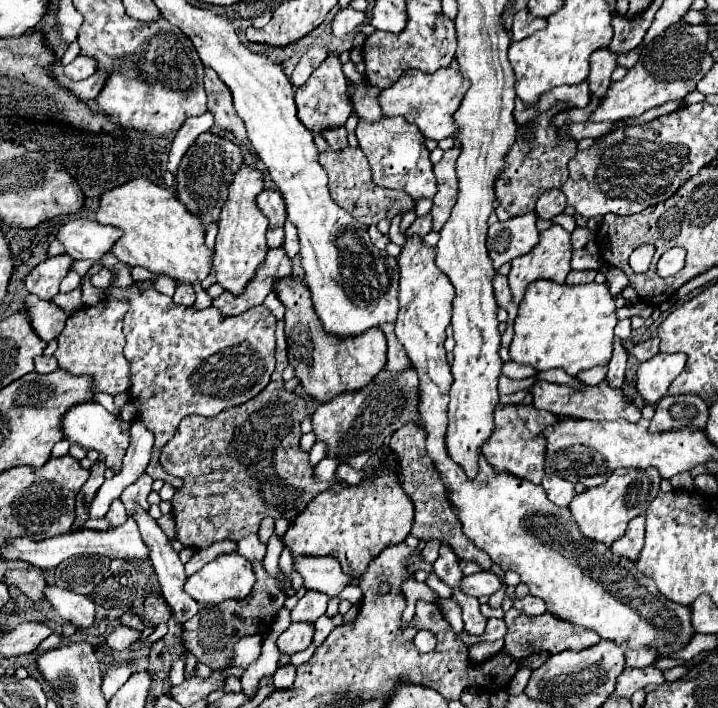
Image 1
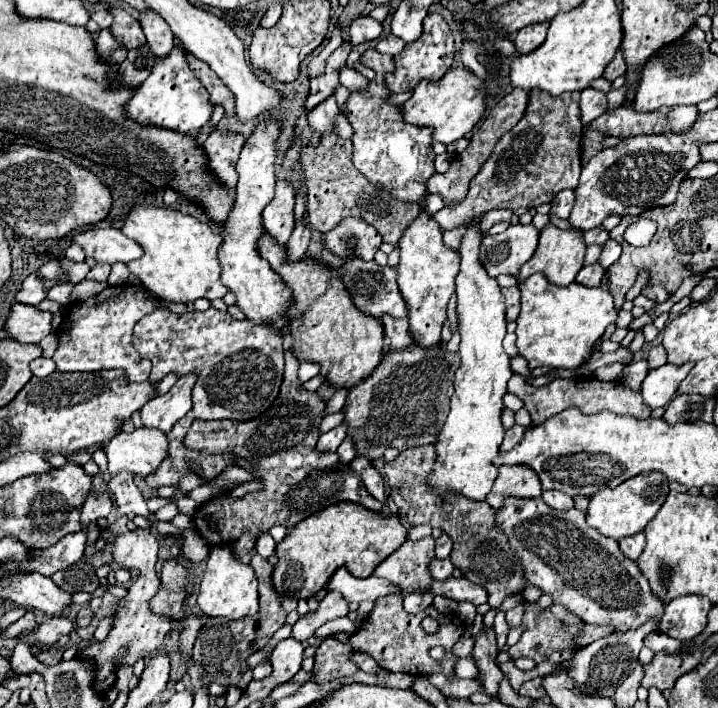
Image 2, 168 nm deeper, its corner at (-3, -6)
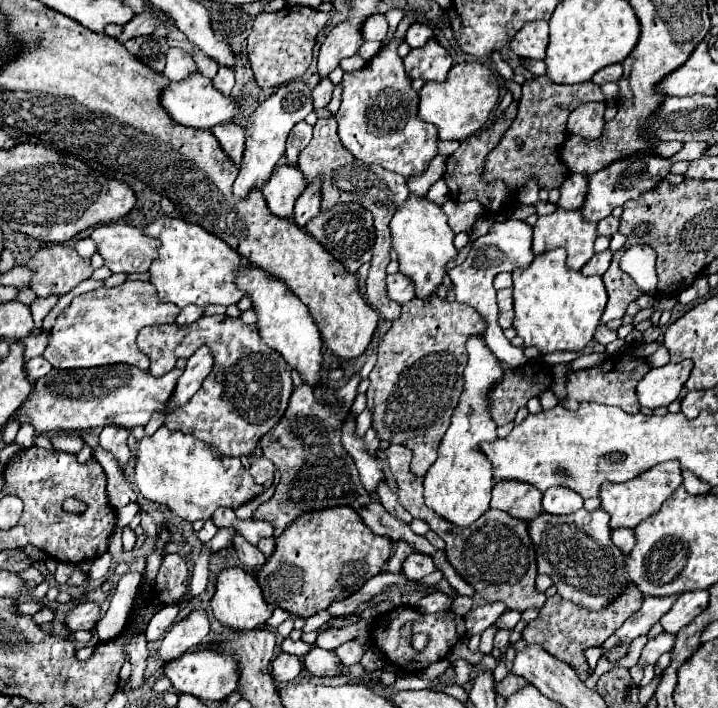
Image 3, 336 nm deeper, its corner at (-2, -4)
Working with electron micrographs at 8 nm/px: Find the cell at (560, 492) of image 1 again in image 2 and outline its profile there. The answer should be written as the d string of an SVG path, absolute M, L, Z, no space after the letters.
M550 490L550 492L544 492L542 498L544 498L544 502L546 502L550 508L556 508L556 510L570 510L570 508L574 506L572 498L566 496L564 492L554 492L554 490Z

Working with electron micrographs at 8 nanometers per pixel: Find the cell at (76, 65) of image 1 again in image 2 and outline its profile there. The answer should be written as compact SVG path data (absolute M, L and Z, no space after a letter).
M108 28L100 30L100 34L98 34L96 52L98 52L100 60L104 60L108 64L120 64L126 58L126 50L122 50L122 46L116 44L116 40Z

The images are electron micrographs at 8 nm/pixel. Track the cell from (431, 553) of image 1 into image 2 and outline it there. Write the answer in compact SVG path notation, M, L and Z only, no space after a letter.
M442 532L442 536L436 540L436 558L448 558L452 552L452 540Z

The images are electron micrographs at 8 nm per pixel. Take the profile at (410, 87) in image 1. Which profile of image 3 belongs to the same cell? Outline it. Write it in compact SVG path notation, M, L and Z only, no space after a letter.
M461 62L451 68L445 82L427 82L419 96L419 118L439 128L439 140L465 140L487 124L499 100L499 78L479 62Z

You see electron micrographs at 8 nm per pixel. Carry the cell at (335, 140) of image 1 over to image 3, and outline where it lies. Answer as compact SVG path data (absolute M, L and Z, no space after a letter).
M321 78L319 84L313 88L313 100L315 100L315 108L325 108L331 100L331 92L333 92L333 84L329 78Z

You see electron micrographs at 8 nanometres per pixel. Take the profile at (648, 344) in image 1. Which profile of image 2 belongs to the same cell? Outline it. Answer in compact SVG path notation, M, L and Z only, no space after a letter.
M654 346L648 352L648 366L650 368L658 368L662 364L666 364L666 350L664 350L664 346Z

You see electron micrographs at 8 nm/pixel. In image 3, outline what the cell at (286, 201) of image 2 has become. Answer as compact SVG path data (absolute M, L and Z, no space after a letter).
M281 164L273 170L271 178L265 182L261 192L267 200L269 210L275 216L287 218L293 214L293 204L305 190L305 186L307 186L305 176L301 174L301 170L297 166Z

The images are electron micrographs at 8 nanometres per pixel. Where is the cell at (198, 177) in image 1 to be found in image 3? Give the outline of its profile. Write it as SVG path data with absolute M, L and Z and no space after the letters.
M225 122L225 124L215 126L211 132L219 140L225 154L229 154L229 158L235 164L241 164L243 150L245 150L245 130L241 126L237 126L235 122Z

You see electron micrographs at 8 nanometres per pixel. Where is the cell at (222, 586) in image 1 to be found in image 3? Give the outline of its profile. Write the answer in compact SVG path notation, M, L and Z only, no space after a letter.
M227 568L217 578L217 590L211 600L211 612L213 616L233 630L255 630L267 622L267 618L273 614L273 610L263 600L261 588L253 574L249 574L243 568Z

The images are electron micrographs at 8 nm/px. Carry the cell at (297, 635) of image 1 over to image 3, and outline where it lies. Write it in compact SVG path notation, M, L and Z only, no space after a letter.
M281 652L275 660L273 660L273 678L275 682L279 684L289 684L293 682L301 672L301 660L297 656L291 656L291 654L285 654Z

